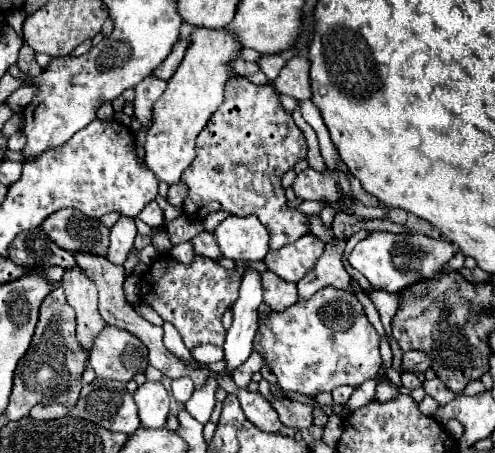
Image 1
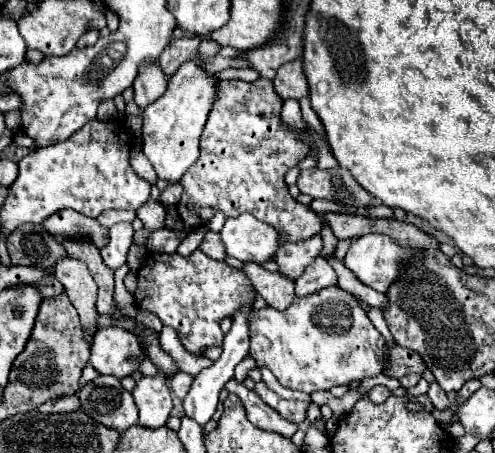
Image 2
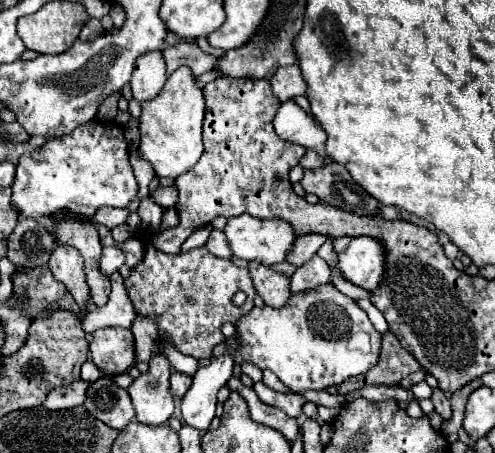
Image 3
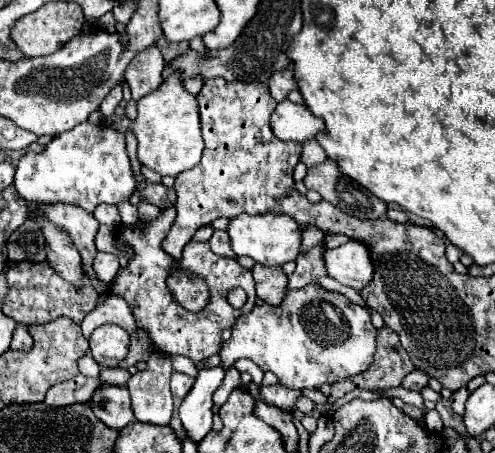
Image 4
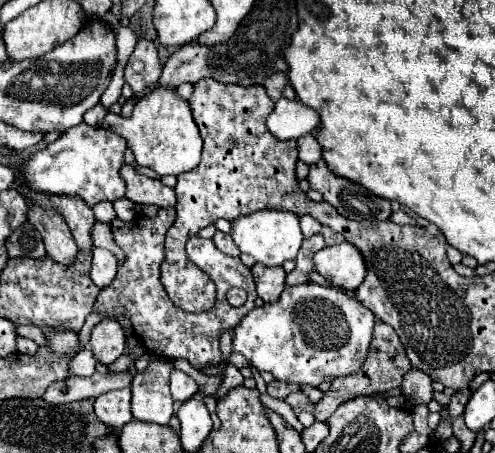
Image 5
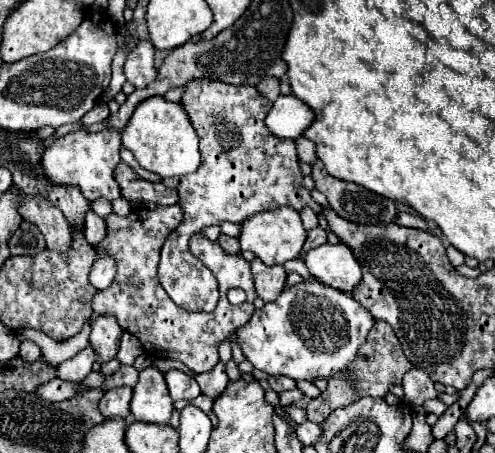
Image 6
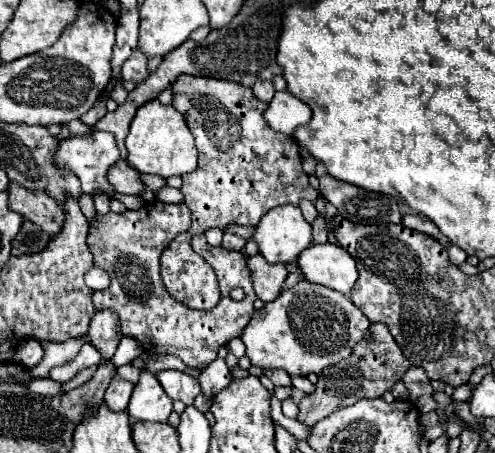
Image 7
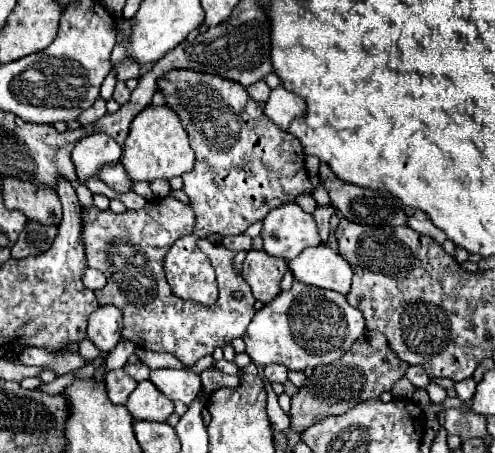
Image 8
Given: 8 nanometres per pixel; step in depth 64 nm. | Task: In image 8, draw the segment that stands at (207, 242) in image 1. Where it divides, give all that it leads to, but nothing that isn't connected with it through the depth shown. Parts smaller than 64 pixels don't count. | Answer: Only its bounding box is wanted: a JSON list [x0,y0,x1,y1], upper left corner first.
[222,234,252,252]

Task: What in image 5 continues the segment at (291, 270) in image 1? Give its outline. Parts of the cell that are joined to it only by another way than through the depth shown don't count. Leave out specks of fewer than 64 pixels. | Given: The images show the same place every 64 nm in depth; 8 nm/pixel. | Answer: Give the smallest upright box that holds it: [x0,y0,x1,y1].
[300,216,322,238]

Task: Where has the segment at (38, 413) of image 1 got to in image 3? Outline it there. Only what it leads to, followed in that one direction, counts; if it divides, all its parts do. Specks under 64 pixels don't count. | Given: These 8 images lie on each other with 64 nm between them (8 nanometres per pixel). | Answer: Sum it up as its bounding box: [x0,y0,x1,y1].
[44,380,90,410]

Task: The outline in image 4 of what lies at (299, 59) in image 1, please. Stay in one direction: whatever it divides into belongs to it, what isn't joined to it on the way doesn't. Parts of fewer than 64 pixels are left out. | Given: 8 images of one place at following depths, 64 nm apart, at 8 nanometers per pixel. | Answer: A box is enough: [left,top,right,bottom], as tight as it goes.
[268,70,296,102]

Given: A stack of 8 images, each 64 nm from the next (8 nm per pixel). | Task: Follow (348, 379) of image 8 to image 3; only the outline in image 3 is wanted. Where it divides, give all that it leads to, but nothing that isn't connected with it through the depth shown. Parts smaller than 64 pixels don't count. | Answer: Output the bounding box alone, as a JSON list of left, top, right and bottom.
[338,332,420,396]

